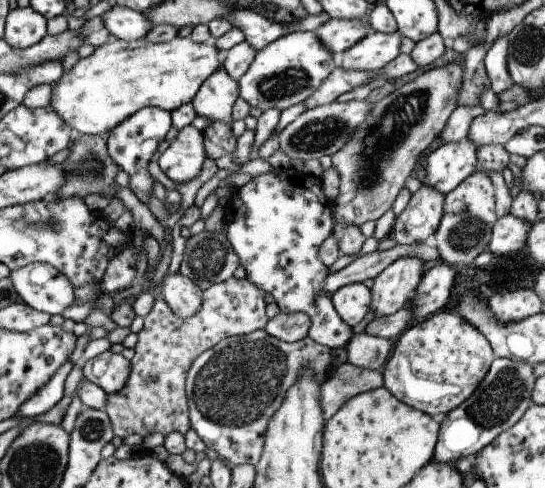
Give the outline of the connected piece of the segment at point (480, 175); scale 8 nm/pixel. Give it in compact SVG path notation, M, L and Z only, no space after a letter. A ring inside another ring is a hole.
M482 171L473 172L444 195L443 213L431 238L438 251L438 262L446 265L472 262L480 252L488 250L495 220L494 188L490 178Z

